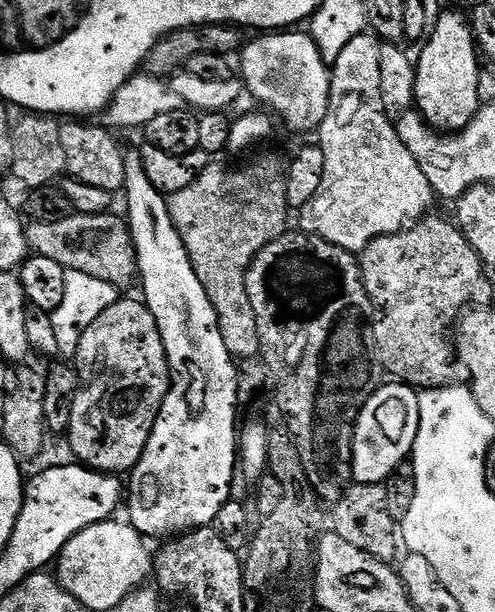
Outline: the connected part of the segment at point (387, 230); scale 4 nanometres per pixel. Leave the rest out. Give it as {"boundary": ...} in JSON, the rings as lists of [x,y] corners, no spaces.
{"boundary":[[[372,32],[360,33],[343,51],[331,67],[331,95],[327,115],[319,130],[319,144],[323,151],[323,183],[315,191],[315,199],[299,210],[300,232],[315,233],[335,247],[360,255],[375,239],[398,233],[410,223],[421,220],[430,212],[435,194],[427,175],[419,167],[415,155],[407,151],[399,139],[397,126],[386,113],[379,91],[379,51],[382,42]]]}

